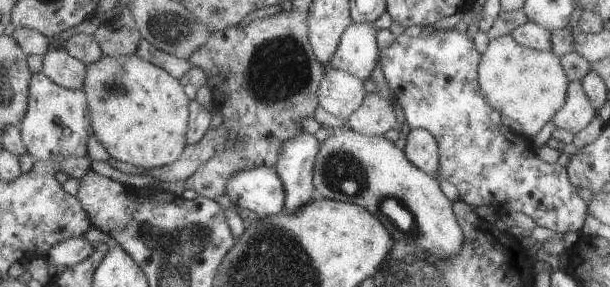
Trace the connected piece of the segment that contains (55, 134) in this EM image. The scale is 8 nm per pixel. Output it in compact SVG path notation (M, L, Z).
M43 72L33 73L29 86L29 102L18 125L24 146L37 160L56 160L65 157L84 157L93 132L90 110L83 89L70 90L52 82Z

